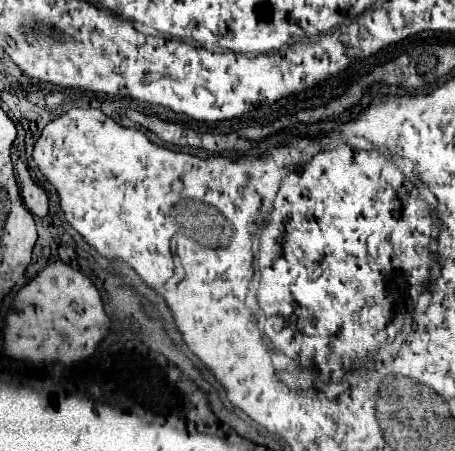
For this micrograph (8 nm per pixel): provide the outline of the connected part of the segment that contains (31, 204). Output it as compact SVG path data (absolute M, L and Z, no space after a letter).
M18 162L18 178L20 178L20 184L22 184L22 196L24 196L26 208L34 216L44 218L48 214L48 198L46 198L44 190L32 180L24 162Z

